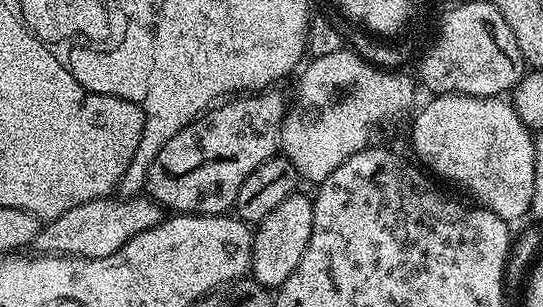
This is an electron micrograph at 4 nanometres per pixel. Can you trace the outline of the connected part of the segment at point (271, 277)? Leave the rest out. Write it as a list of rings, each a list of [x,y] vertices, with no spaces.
[[[303,192],[286,196],[266,220],[255,227],[252,235],[251,277],[256,277],[256,286],[260,288],[278,288],[298,268],[298,260],[302,260],[302,252],[306,252],[306,244],[310,240],[310,232],[314,228],[313,199]]]

